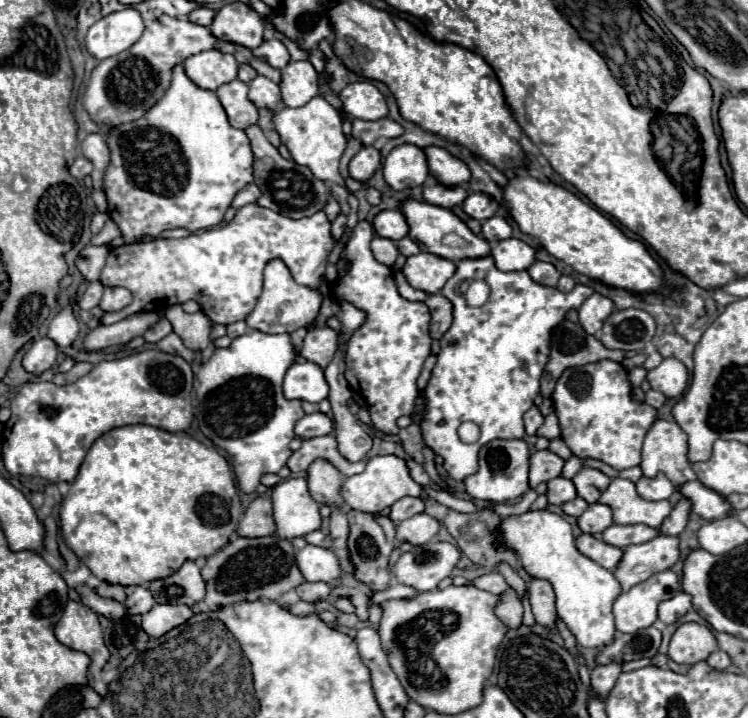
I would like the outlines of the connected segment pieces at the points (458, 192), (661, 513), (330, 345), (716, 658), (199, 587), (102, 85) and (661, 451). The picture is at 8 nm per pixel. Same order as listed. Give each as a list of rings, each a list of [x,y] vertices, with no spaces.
[[[437,183],[437,185],[431,185],[431,187],[423,187],[423,199],[427,203],[447,207],[447,209],[451,209],[455,205],[461,205],[465,197],[467,197],[467,191],[461,185],[447,187],[447,185]]]
[[[615,477],[611,481],[599,501],[611,507],[613,521],[617,525],[643,523],[649,527],[659,527],[673,509],[669,501],[647,501],[639,497],[635,491],[635,483],[621,477]]]
[[[317,327],[307,333],[299,355],[303,359],[319,365],[321,369],[325,369],[333,361],[337,349],[339,349],[337,333],[329,327]]]
[[[715,651],[715,653],[711,653],[711,655],[707,657],[707,665],[713,667],[713,669],[717,669],[717,671],[725,671],[725,669],[731,665],[731,659],[729,659],[729,655],[723,653],[723,651]]]
[[[187,561],[179,571],[175,571],[167,579],[151,581],[147,589],[155,595],[157,603],[167,605],[193,607],[195,603],[205,599],[205,583],[195,561]]]
[[[161,15],[159,19],[151,21],[145,27],[141,39],[135,45],[131,45],[129,49],[125,49],[123,53],[119,53],[115,57],[103,59],[93,69],[87,91],[83,95],[83,107],[97,125],[117,127],[123,123],[137,121],[163,99],[163,95],[167,93],[167,89],[171,85],[173,67],[185,63],[187,57],[197,55],[201,51],[209,51],[209,49],[217,49],[217,51],[233,55],[237,59],[237,63],[251,65],[257,73],[269,77],[275,83],[279,83],[279,79],[281,79],[279,69],[269,67],[267,63],[263,63],[263,59],[255,59],[251,55],[251,51],[245,47],[215,39],[211,35],[209,27],[199,27],[191,21],[179,21],[169,15]]]
[[[657,419],[651,425],[641,449],[641,469],[645,477],[663,473],[675,487],[697,479],[687,463],[687,435],[675,421]]]

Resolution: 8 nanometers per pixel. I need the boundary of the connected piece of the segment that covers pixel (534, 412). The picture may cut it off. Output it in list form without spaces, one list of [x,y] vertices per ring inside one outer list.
[[[531,407],[525,415],[525,431],[527,435],[535,435],[535,431],[543,425],[543,415],[539,413],[537,407]]]

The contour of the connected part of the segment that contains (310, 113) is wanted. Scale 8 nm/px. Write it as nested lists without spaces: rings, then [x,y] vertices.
[[[313,97],[307,105],[297,107],[297,109],[289,109],[289,107],[275,109],[273,125],[281,137],[281,143],[289,149],[295,163],[309,167],[317,179],[323,179],[327,183],[345,185],[339,173],[339,161],[347,145],[345,135],[341,131],[341,117],[323,97]]]

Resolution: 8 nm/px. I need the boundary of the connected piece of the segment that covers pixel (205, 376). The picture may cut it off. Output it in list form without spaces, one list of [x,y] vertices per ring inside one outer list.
[[[249,331],[247,335],[233,339],[227,349],[215,349],[213,357],[203,363],[201,371],[197,373],[199,385],[195,393],[201,413],[199,427],[207,439],[211,439],[217,447],[225,449],[233,459],[235,477],[243,493],[253,493],[259,485],[261,475],[279,473],[279,469],[287,463],[291,455],[289,441],[295,437],[293,427],[305,415],[301,409],[301,401],[287,401],[281,389],[285,371],[289,369],[293,359],[295,351],[289,335],[265,335],[261,331]]]

